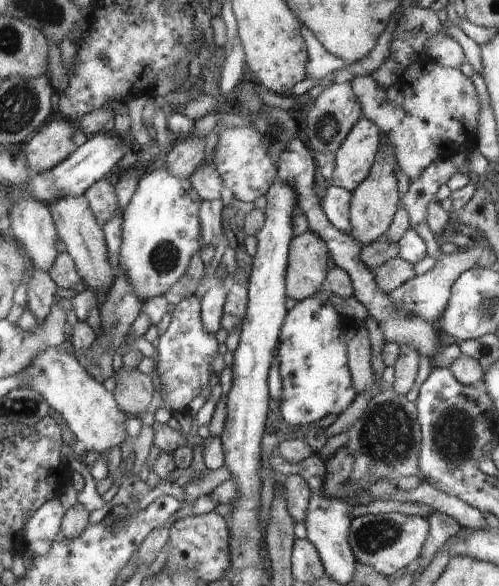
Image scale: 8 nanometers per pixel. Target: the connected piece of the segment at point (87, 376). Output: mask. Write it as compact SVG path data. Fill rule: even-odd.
M49 348L22 373L22 378L26 380L28 388L41 392L52 408L65 417L80 446L87 452L102 454L116 446L126 449L130 417L121 408L112 386L96 380L90 370L69 351L70 348Z

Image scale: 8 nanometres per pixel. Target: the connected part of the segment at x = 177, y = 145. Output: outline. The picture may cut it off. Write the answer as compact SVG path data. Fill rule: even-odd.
M187 138L185 141L174 142L174 148L168 155L166 166L180 178L192 178L200 168L206 156L208 138Z

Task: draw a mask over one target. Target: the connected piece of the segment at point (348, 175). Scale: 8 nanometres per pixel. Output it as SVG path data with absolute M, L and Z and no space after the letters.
M362 118L361 122L353 127L340 150L336 151L336 166L331 178L334 185L352 193L366 180L366 176L372 171L381 144L381 132L379 125L367 118Z

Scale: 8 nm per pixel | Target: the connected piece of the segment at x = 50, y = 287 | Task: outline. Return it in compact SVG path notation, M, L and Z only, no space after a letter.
M34 269L29 286L29 308L38 316L40 324L46 322L58 296L58 284L46 270Z

